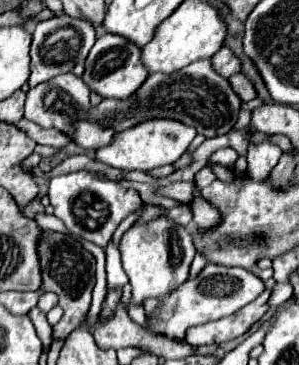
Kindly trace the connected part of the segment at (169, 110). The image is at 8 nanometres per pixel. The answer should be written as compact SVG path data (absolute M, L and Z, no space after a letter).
M208 59L196 61L182 71L176 71L174 75L150 75L142 87L124 101L104 99L92 109L88 93L88 87L74 73L58 75L56 79L40 83L28 91L24 117L38 123L40 127L56 127L68 135L74 135L74 141L84 149L98 149L110 143L114 133L132 127L134 123L142 123L142 119L154 117L178 119L196 127L196 131L204 137L224 135L232 129L240 111L238 95L234 95L228 79L212 71Z

